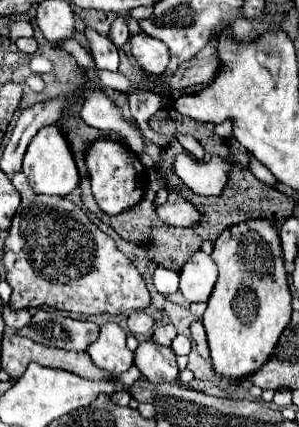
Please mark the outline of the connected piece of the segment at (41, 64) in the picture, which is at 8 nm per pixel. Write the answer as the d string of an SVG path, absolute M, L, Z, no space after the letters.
M33 56L29 67L34 74L45 74L52 70L52 63L43 56Z

